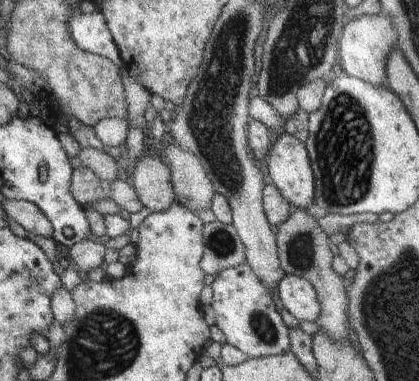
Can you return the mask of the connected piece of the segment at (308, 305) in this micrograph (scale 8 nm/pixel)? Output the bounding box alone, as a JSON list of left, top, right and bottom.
[278,273,320,323]

